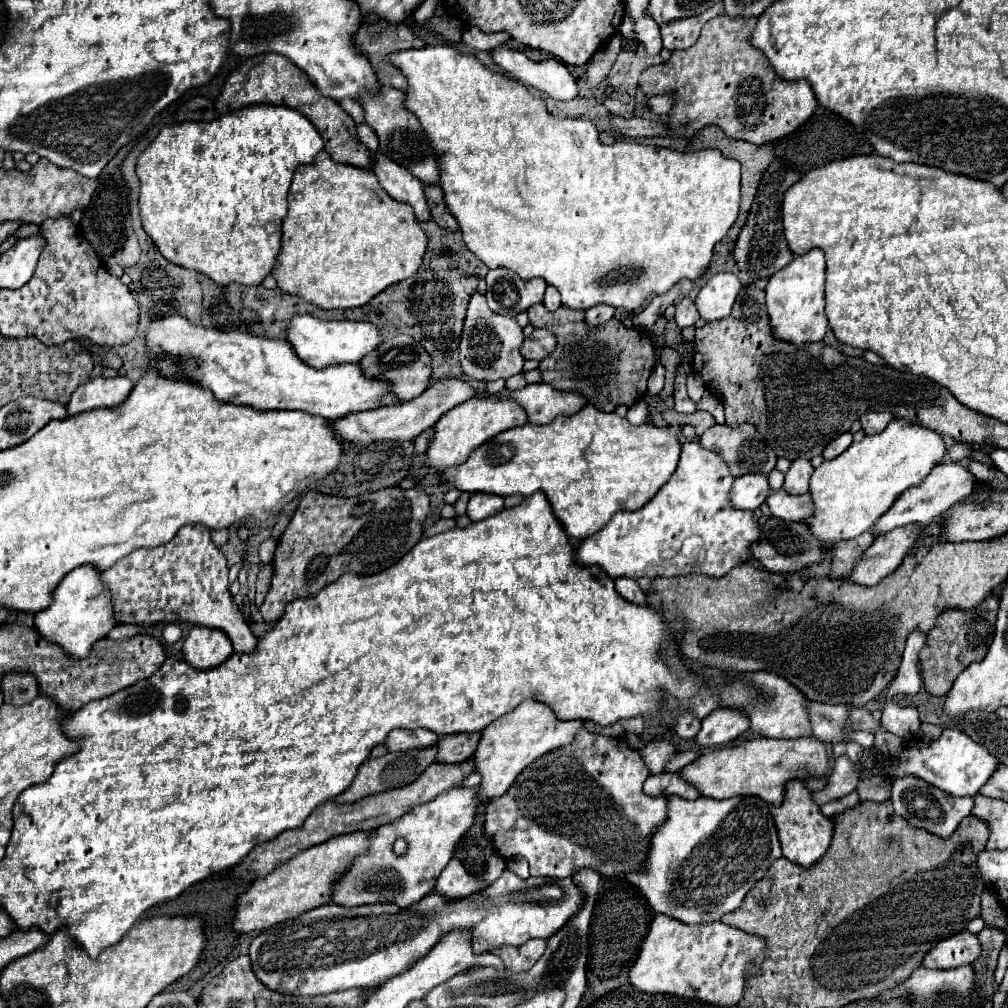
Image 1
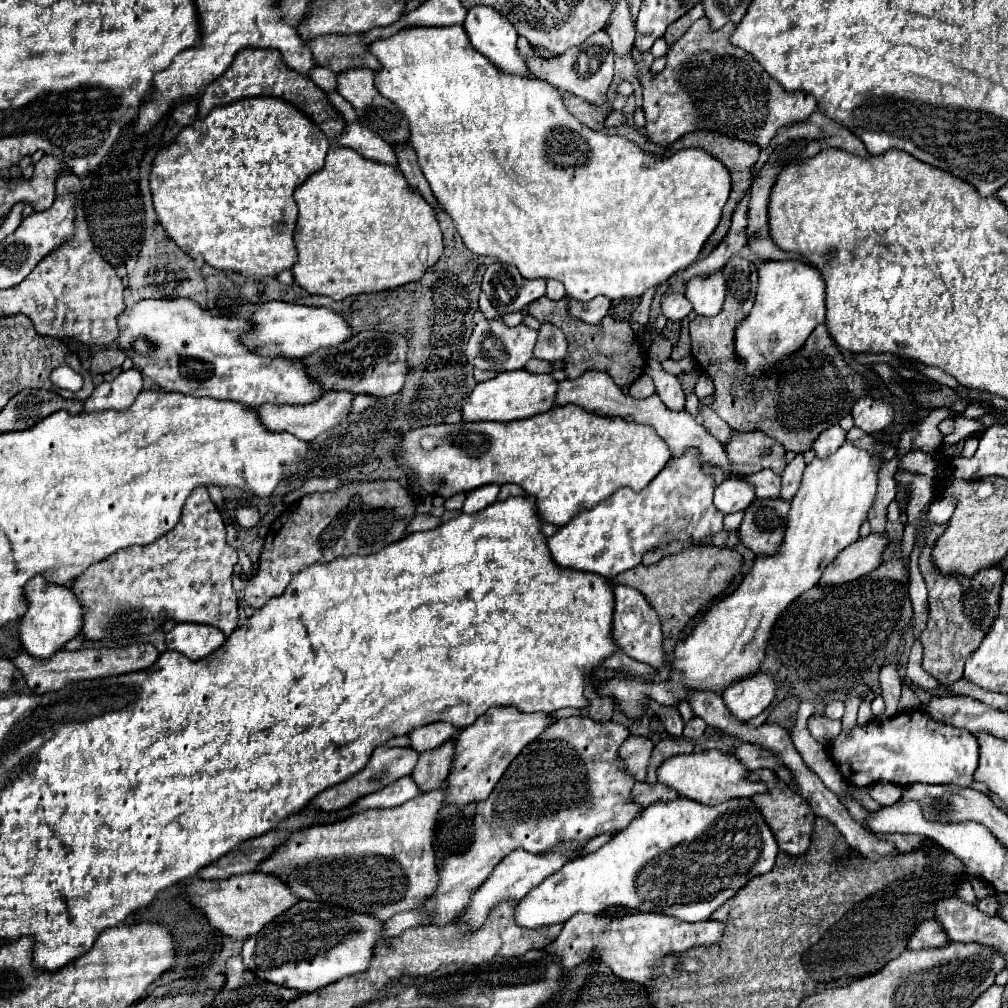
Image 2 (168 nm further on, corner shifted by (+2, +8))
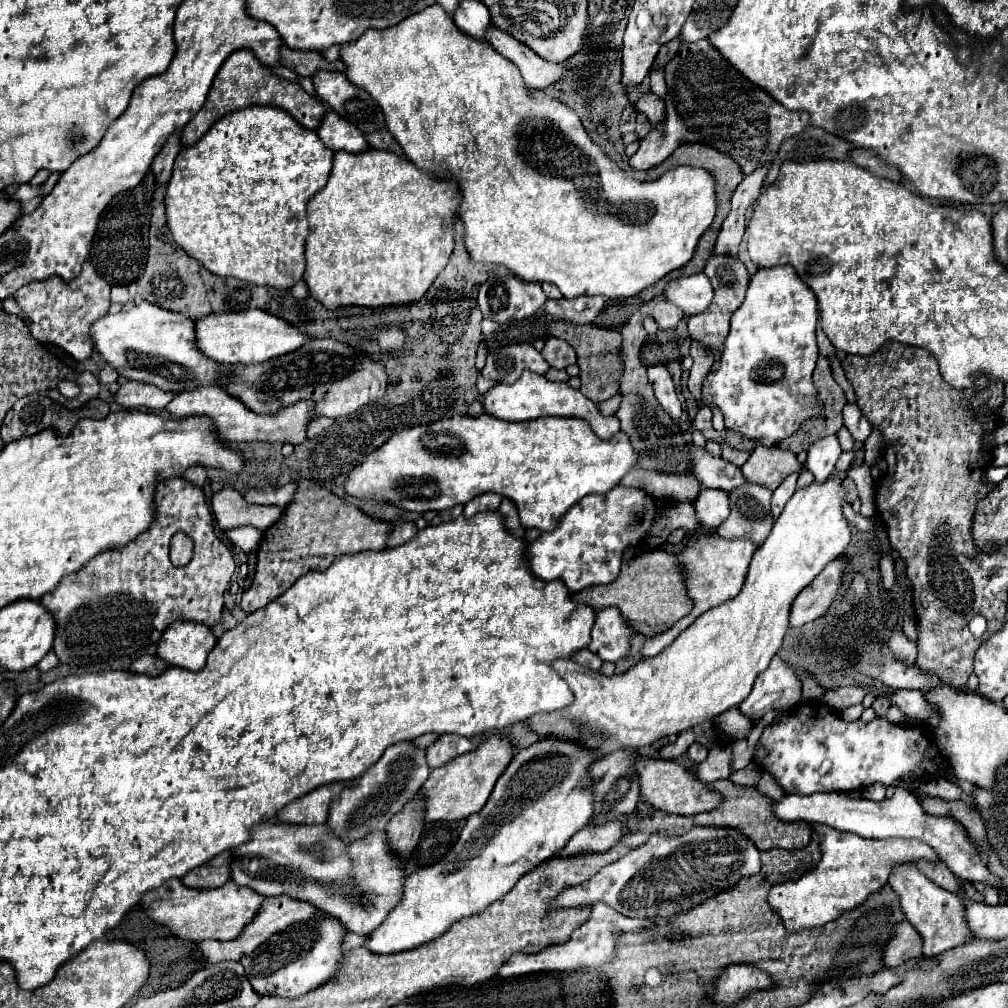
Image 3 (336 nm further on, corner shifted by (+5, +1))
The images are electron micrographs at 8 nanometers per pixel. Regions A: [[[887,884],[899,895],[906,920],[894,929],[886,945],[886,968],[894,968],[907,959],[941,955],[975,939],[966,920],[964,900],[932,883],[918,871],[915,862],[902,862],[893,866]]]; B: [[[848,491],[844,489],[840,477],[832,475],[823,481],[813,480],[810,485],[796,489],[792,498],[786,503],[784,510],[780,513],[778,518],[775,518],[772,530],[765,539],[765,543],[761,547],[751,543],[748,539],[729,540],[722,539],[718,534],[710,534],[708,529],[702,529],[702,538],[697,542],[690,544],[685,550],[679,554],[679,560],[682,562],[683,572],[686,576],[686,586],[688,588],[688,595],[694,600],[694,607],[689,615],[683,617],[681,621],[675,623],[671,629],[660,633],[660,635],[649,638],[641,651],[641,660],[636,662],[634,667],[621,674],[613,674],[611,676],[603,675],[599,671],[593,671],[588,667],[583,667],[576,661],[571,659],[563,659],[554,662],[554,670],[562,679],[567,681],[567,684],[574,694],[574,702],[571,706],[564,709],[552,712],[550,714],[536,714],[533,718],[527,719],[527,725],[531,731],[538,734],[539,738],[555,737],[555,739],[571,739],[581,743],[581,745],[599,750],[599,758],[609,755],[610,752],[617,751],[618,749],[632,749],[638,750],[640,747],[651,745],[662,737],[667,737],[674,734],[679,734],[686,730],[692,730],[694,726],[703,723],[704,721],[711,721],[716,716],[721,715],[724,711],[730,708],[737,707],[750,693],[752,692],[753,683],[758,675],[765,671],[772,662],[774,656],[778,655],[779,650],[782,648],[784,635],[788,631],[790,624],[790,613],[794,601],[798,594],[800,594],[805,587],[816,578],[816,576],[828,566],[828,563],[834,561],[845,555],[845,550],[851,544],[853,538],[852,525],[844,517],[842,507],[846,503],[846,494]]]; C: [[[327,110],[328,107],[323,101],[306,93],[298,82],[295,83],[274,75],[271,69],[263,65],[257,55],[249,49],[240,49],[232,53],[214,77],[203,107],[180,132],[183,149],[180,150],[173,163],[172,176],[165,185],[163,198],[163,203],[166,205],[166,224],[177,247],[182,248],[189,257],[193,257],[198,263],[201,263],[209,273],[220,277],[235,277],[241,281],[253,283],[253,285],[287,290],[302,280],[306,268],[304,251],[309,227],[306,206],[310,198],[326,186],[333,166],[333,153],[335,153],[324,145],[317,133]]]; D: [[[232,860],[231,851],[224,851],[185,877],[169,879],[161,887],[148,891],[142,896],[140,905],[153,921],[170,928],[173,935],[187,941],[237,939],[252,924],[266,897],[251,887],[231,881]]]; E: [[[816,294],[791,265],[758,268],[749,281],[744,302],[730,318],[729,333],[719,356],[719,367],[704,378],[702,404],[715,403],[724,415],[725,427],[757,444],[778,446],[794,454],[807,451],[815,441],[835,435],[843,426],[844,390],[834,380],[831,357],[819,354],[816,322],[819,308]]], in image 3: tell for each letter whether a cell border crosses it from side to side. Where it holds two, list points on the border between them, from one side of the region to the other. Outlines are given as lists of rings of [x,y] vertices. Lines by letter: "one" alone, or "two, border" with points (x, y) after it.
A: two, border (906, 920), (922, 939), (923, 956)
B: two, border (757, 547), (751, 555), (739, 591), (734, 596), (702, 612), (657, 654), (642, 659)
C: two, border (316, 131), (307, 129), (275, 105), (254, 104), (227, 112), (197, 141), (183, 147)
D: two, border (181, 878), (187, 886), (200, 888), (217, 887), (230, 881)
E: two, border (819, 354), (810, 381), (822, 406), (820, 415), (804, 420), (777, 445)

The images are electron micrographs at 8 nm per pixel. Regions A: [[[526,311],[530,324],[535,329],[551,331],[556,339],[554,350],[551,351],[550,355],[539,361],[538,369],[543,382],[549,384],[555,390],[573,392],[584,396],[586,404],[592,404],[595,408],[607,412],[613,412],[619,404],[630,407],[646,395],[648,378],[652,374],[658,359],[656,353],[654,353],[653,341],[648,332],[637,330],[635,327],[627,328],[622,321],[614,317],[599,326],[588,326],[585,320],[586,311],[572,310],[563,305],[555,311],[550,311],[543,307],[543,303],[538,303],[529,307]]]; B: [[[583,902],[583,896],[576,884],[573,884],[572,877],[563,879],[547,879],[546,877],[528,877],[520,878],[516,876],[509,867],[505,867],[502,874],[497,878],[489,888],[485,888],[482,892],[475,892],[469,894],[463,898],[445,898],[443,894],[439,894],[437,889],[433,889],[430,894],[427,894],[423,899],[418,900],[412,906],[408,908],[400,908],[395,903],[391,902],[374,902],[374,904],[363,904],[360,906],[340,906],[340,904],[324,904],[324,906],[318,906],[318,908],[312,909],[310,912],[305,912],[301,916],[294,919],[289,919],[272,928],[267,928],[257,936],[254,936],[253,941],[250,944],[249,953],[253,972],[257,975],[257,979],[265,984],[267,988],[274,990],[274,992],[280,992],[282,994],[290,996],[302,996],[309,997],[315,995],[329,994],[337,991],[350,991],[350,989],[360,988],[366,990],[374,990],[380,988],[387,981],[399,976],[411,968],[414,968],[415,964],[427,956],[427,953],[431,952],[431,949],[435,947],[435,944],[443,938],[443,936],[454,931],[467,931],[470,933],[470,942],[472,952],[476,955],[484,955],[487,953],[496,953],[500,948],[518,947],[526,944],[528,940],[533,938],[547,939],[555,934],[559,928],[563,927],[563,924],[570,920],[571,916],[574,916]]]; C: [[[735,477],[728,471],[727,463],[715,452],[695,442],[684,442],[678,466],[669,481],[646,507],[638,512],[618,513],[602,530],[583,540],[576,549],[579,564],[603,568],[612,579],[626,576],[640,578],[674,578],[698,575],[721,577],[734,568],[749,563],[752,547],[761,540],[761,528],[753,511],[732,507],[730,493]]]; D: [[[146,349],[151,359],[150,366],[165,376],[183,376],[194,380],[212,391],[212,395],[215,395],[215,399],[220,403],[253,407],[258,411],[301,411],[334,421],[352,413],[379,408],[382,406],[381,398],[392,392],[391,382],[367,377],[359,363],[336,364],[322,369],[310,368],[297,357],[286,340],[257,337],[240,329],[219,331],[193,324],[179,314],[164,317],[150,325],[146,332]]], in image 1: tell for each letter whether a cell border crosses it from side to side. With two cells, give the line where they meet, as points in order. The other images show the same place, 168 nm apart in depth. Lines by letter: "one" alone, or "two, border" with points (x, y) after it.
A: one
B: one
C: one
D: one

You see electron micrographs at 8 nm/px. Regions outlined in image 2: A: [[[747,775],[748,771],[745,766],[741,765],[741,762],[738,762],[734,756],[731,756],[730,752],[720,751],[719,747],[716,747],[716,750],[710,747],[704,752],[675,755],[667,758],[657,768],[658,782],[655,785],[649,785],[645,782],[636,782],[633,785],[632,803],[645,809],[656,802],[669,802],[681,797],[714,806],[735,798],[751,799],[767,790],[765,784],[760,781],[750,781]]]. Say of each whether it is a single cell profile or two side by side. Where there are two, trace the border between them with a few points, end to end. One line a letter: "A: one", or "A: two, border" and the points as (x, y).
A: two, border (658, 781), (670, 787), (679, 796)

